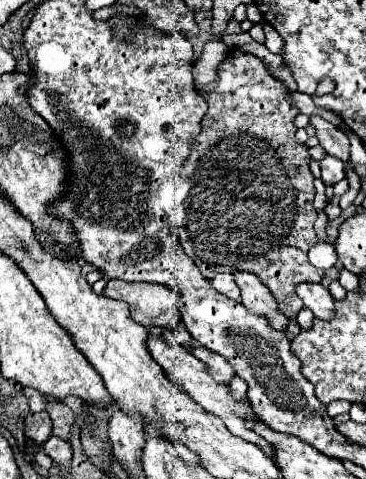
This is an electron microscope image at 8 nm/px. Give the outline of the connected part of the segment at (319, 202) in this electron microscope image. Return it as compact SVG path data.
M315 179L314 186L316 189L316 195L313 203L314 207L317 211L324 210L325 207L327 206L325 194L326 186L321 179Z

